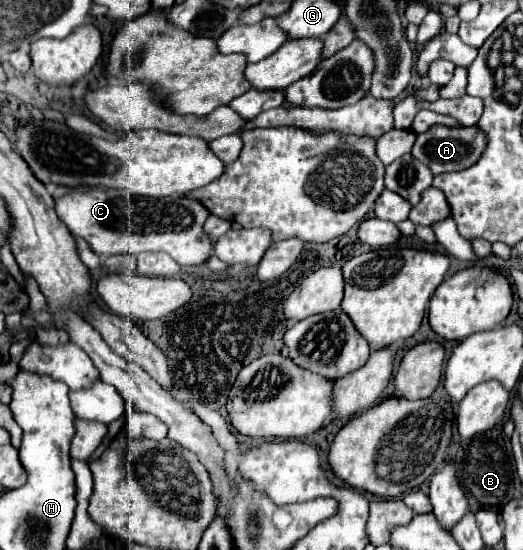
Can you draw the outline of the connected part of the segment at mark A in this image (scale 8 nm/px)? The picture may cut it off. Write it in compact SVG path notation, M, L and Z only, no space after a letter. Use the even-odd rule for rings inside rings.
M431 126L427 132L417 134L417 140L413 144L411 154L419 162L429 166L429 170L437 176L437 174L443 174L443 172L459 172L459 170L473 166L477 162L477 158L481 156L485 144L487 144L485 134L479 132L475 126L457 128L457 130L447 128L447 126Z

